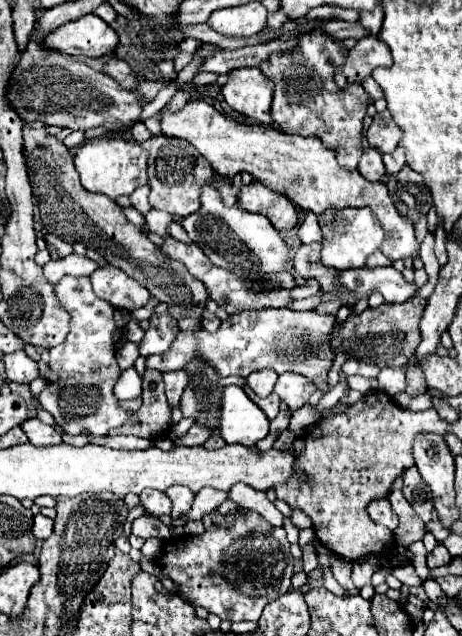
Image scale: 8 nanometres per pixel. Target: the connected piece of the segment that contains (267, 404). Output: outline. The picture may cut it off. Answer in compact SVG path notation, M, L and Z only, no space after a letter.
M270 393L266 399L258 399L256 401L258 403L258 407L266 413L266 417L272 421L276 415L278 415L278 411L280 411L280 397L276 395L276 393Z

